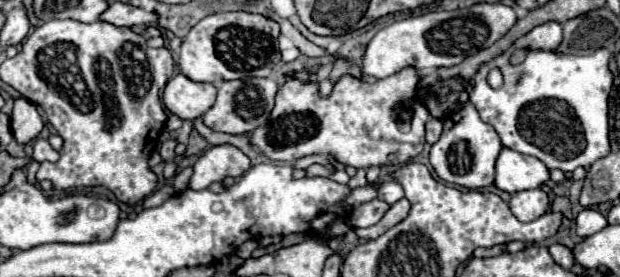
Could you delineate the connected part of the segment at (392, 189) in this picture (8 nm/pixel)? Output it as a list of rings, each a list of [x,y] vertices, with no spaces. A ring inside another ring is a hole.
[[[386,182],[386,184],[382,184],[378,188],[378,198],[386,200],[388,204],[398,202],[402,196],[404,196],[404,190],[402,190],[402,186],[398,182]]]

